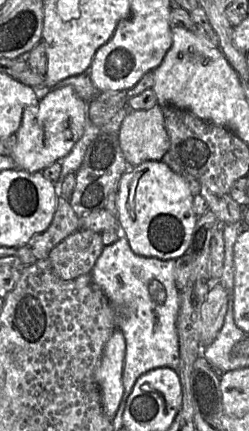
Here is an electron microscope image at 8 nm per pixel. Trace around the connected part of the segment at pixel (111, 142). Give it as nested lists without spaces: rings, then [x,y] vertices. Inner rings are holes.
[[[99,135],[87,149],[83,162],[75,173],[75,188],[68,202],[79,218],[105,209],[110,194],[117,193],[122,175],[130,168],[121,150],[118,135]]]

